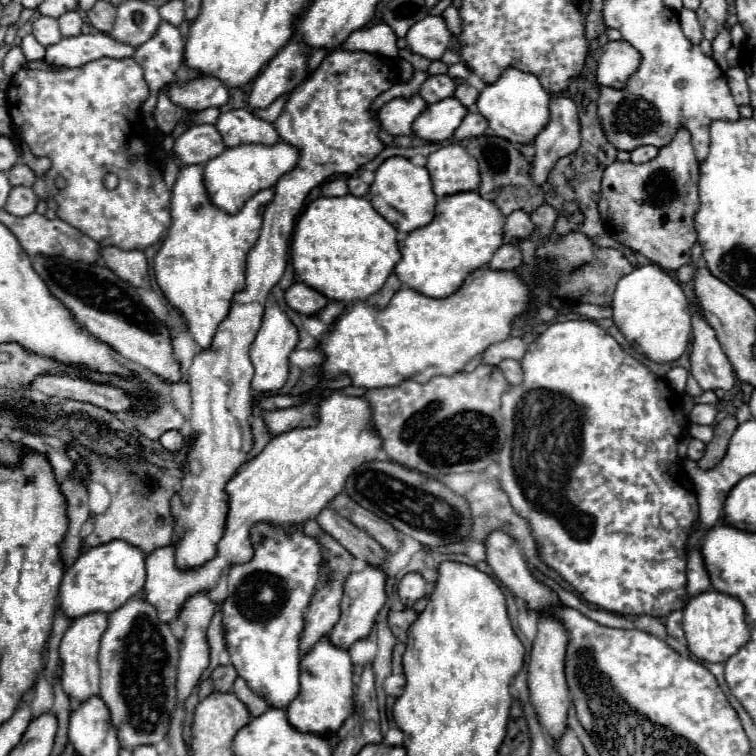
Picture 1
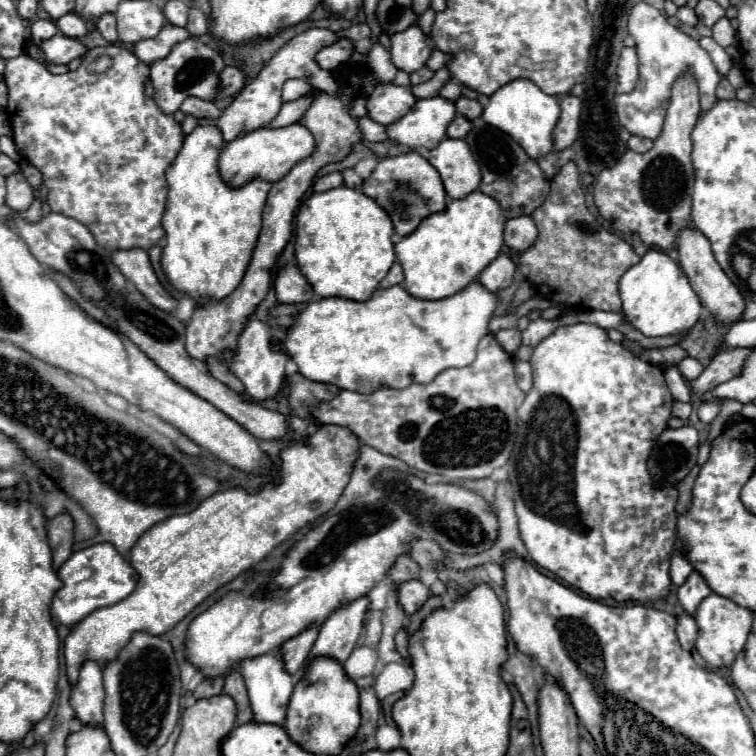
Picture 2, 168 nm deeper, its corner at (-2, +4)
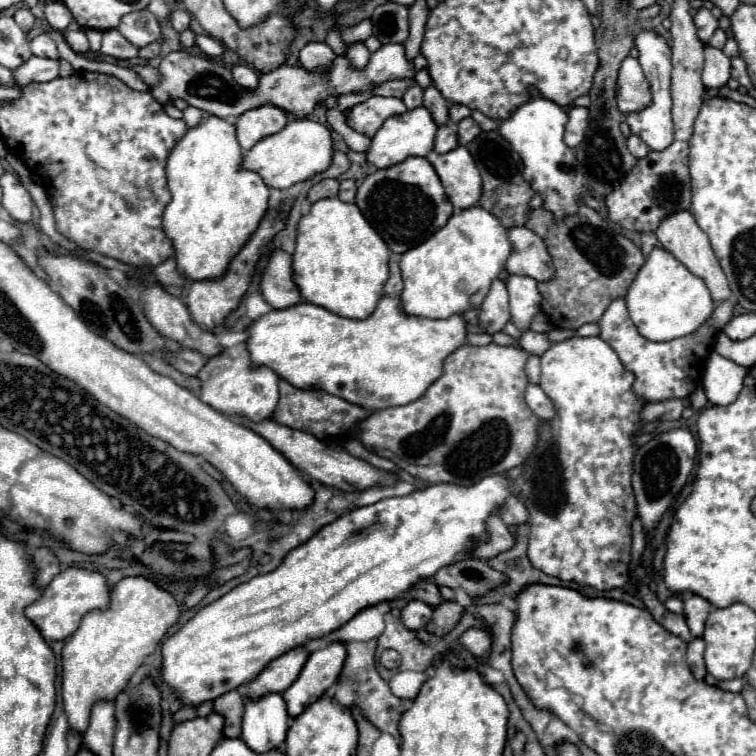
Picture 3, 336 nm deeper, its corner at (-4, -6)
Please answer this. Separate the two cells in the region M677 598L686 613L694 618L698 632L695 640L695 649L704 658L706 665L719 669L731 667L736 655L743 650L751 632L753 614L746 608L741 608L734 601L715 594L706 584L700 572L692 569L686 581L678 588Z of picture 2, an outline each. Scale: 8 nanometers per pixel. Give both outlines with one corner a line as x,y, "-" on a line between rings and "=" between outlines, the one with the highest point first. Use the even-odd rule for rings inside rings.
692,569
690,575
686,577
686,581
678,588
677,593
679,604
683,610
694,617
701,600
704,600
706,596
710,596
712,589
708,587
700,572
=
712,591
710,596
706,596
704,600
701,600
693,618
698,628
695,649
704,658
705,664
715,669
731,667
736,655
743,650
751,632
753,624
752,612

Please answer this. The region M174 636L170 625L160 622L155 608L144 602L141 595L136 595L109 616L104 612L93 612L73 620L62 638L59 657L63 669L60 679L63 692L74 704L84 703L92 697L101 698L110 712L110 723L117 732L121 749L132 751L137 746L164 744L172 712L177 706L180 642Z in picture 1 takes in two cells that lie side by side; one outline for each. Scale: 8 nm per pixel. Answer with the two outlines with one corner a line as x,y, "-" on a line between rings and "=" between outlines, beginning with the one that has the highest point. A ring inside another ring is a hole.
141,595
111,612
108,622
99,649
99,698
108,707
119,747
132,751
137,746
160,746
158,742
164,744
177,706
180,642
=
93,612
77,618
64,634
60,643
60,659
63,674
61,674
61,688
74,704
84,703
92,697
99,697
100,670
99,649
102,635
107,630
108,615
104,612

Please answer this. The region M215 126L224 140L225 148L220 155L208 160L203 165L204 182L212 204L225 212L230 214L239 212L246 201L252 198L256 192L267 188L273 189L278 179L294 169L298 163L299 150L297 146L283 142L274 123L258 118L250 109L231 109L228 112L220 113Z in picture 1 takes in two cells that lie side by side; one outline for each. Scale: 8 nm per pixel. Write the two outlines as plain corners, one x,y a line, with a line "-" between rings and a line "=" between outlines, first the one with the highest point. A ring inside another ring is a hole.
231,109
220,113
216,129
224,140
225,147
240,144
265,144
270,146
280,141
274,123
258,118
250,109
=
282,139
267,146
265,144
240,144
232,148
225,147
216,158
203,165
204,182
212,204
217,208
235,214
241,210
249,198
256,192
273,189
280,177
294,169
299,160
297,146
283,142

